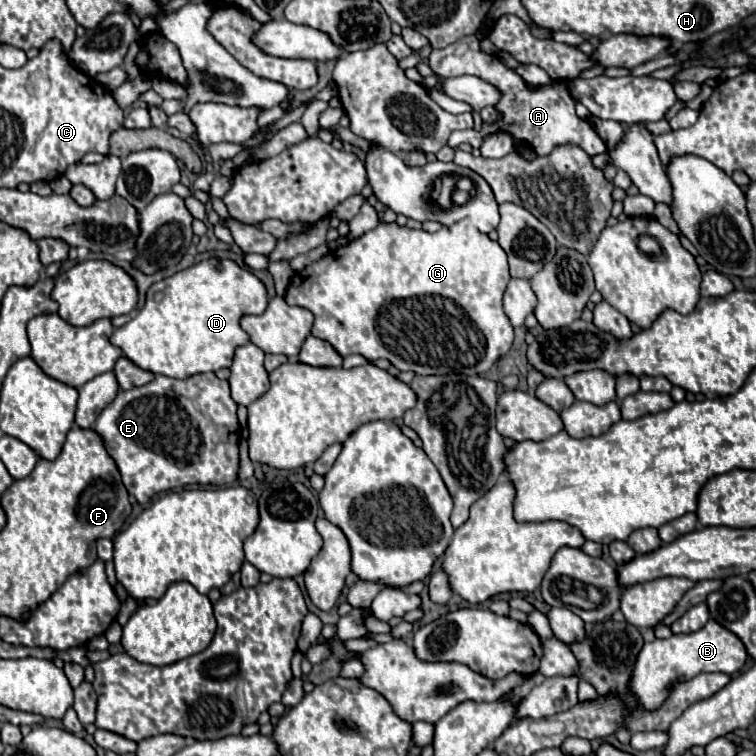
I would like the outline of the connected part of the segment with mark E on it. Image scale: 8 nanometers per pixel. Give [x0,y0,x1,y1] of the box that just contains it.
[93,372,239,504]

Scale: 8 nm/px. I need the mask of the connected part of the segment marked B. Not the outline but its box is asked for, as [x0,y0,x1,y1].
[627,620,749,712]

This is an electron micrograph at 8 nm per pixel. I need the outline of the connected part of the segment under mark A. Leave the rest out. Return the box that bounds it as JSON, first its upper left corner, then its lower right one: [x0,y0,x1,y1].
[429,36,607,158]

